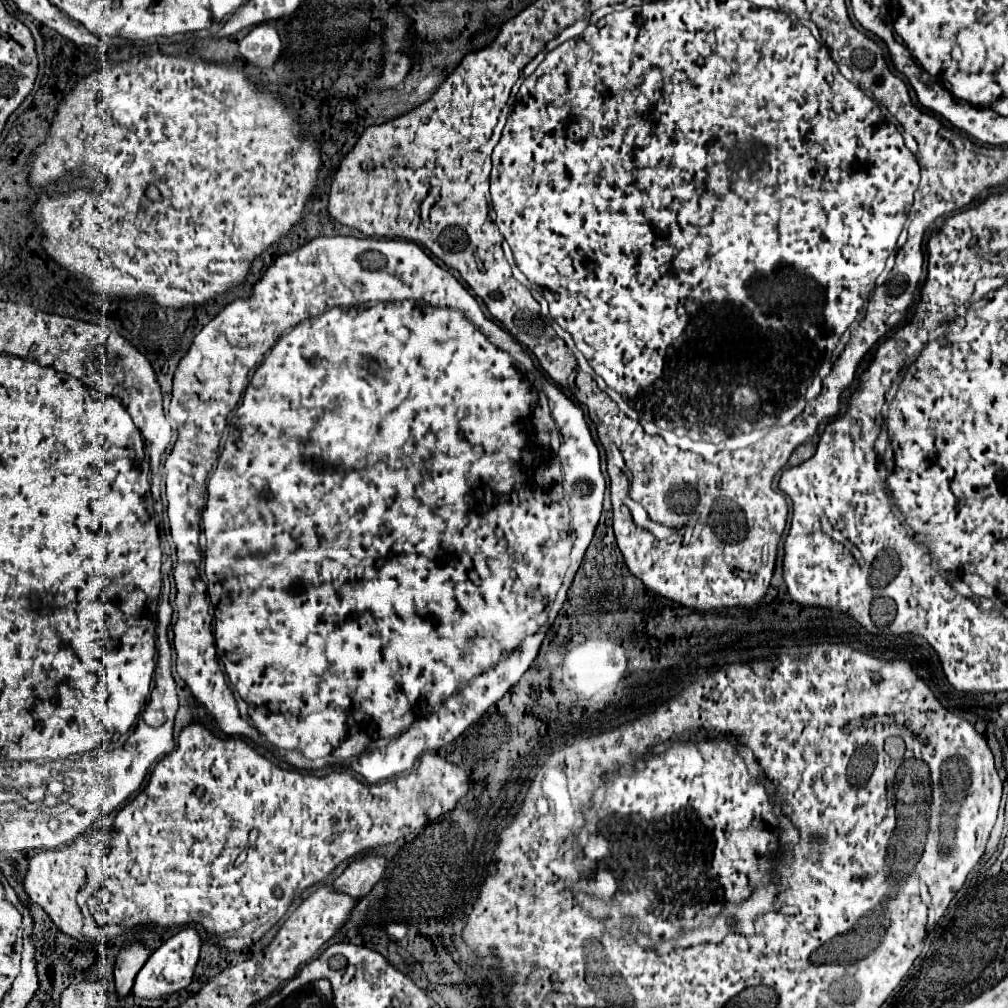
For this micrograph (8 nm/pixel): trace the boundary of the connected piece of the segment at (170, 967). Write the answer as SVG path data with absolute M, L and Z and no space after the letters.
M187 926L181 932L177 932L173 938L163 942L145 962L145 966L139 970L135 978L133 994L139 998L163 998L187 988L191 984L193 970L199 960L199 948L201 948L201 936L193 926Z

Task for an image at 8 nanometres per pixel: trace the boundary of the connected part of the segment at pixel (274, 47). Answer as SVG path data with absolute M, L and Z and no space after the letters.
M259 24L241 40L239 52L255 66L273 66L281 52L281 38L271 24Z

